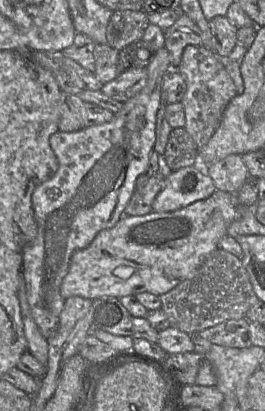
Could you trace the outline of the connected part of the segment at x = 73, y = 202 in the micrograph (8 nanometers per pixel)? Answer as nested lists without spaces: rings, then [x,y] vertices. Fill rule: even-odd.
[[[163,47],[152,55],[150,63],[147,66],[148,80],[145,87],[135,96],[133,96],[132,98],[130,98],[129,100],[123,103],[123,107],[121,108],[120,111],[118,111],[115,114],[115,117],[112,121],[100,125],[85,127],[74,132],[56,131],[49,138],[50,147],[57,159],[57,170],[49,179],[43,181],[38,186],[36,186],[36,188],[32,192],[31,207],[33,209],[33,215],[35,220],[35,237],[33,241],[30,243],[30,245],[25,249],[22,258],[22,278],[26,286],[27,299],[30,306],[31,314],[40,333],[46,339],[53,336],[56,333],[59,326],[59,316],[64,306],[64,299],[60,293],[60,286],[64,277],[68,272],[71,258],[77,251],[87,247],[93,241],[97,233],[99,233],[101,230],[112,228],[123,216],[125,216],[124,214],[125,207],[136,189],[135,181],[137,177],[141,173],[143,173],[148,166],[149,155],[153,150],[153,146],[156,138],[156,134],[155,134],[156,114],[160,105],[163,102],[162,101],[162,80],[164,75],[170,69],[171,69],[170,54],[166,49],[166,47]]]

